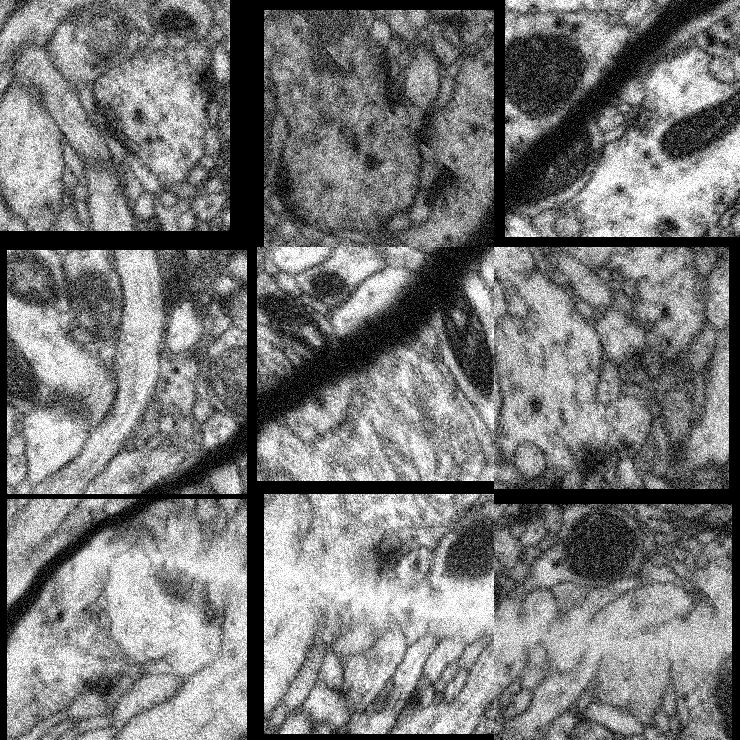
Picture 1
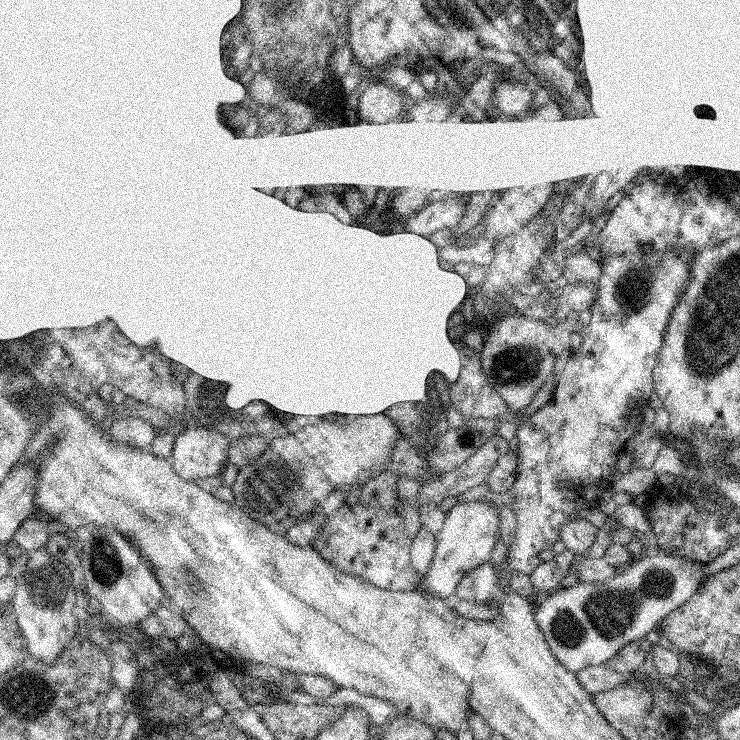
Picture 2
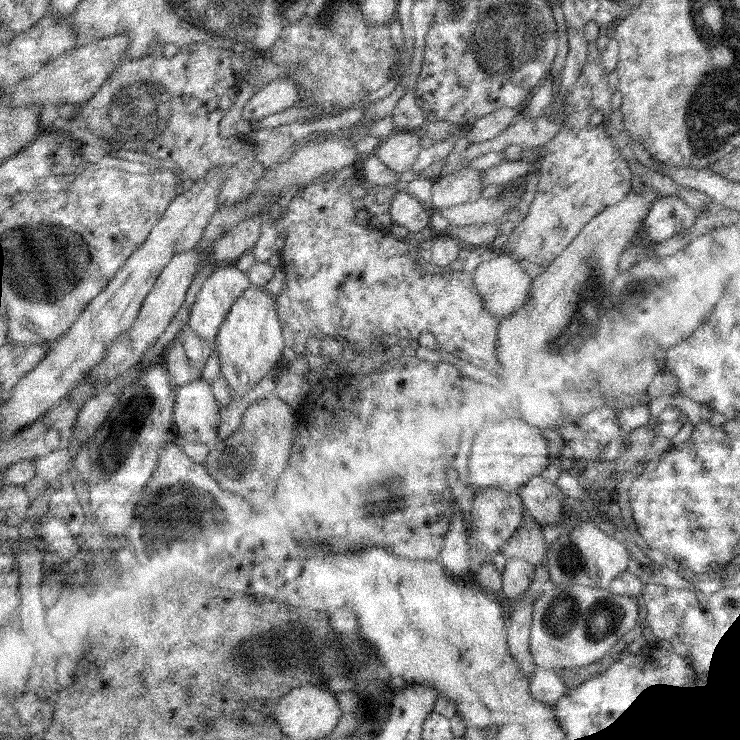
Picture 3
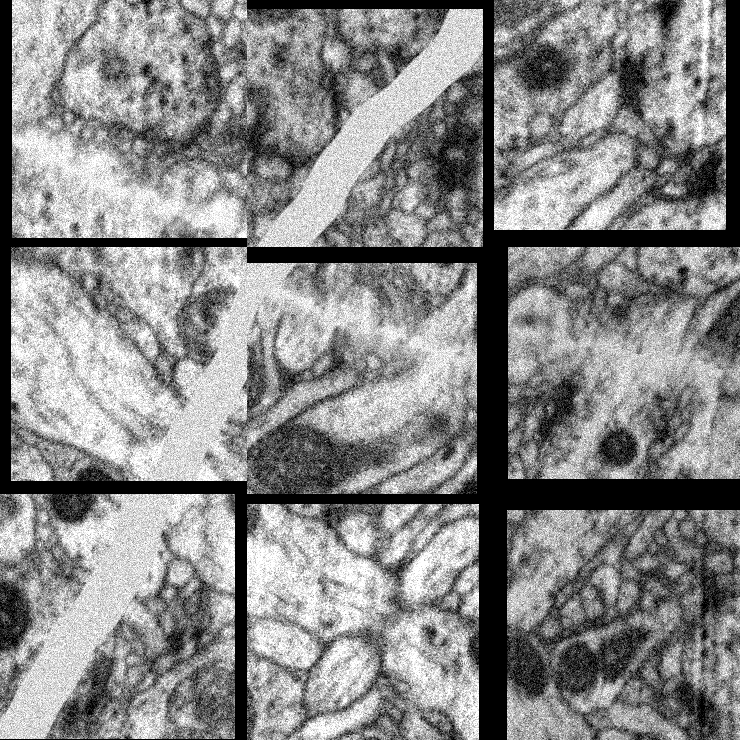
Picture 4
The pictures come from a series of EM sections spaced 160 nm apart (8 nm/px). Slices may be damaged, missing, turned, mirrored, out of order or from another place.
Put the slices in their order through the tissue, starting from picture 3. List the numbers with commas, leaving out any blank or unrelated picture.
3, 2, 4, 1

